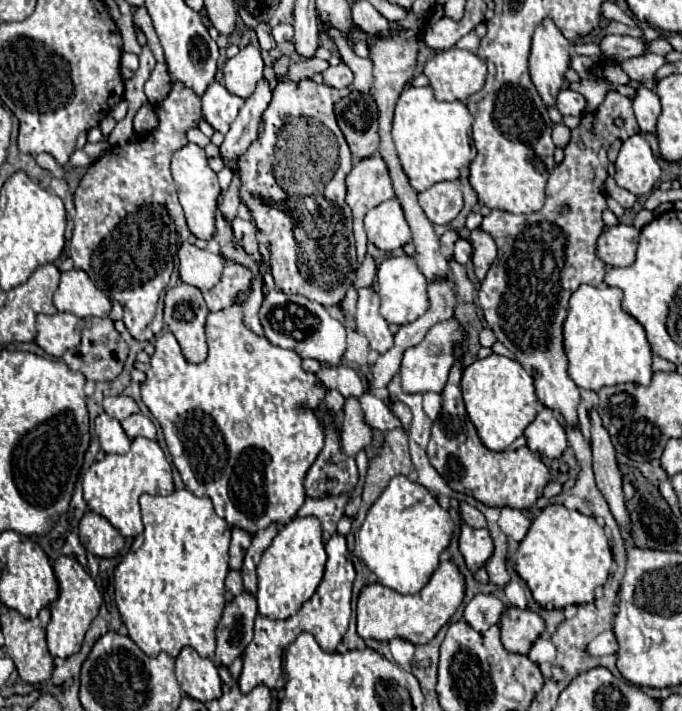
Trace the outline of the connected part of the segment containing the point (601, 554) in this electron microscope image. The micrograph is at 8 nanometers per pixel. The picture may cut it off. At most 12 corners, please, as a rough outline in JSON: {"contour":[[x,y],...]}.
{"contour":[[550,504],[514,570],[540,606],[592,602],[614,558],[594,516]]}

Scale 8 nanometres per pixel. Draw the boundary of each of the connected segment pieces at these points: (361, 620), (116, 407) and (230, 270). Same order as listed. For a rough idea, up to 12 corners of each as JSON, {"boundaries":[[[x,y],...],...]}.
{"boundaries":[[[452,560],[416,594],[368,584],[358,634],[426,644],[466,592]],[[130,396],[104,398],[106,414],[124,420],[138,412]],[[224,260],[220,282],[204,294],[208,310],[236,304],[248,290],[252,272]]]}

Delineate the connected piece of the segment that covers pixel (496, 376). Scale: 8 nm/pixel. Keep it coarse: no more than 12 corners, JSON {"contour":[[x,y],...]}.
{"contour":[[490,354],[460,386],[480,440],[506,450],[536,416],[534,380]]}

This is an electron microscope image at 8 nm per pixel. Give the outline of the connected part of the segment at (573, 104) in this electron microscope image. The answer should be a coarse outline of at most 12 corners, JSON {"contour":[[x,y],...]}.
{"contour":[[562,88],[556,108],[562,116],[580,116],[586,108],[582,94]]}

